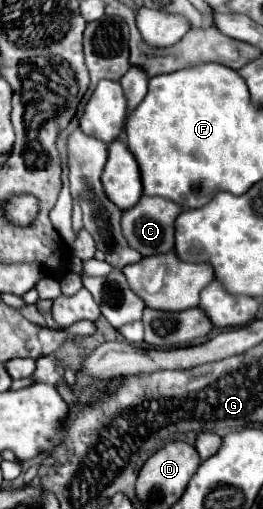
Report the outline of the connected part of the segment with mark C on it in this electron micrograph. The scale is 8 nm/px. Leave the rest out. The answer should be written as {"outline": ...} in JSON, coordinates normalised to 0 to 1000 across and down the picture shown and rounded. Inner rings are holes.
{"outline":[[[548,383],[525,395],[525,403],[471,415],[471,422],[464,422],[464,454],[471,454],[487,481],[502,489],[532,493],[548,505],[654,493],[662,489],[662,434],[684,418],[692,418],[692,407],[662,403],[662,395],[639,395],[624,387]]]}

